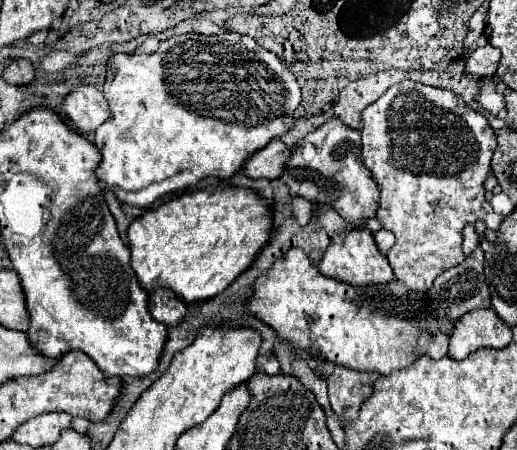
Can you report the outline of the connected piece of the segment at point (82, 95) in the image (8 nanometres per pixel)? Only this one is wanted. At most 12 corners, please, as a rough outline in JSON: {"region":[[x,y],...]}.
{"region":[[77,86],[63,100],[63,112],[81,134],[109,118],[95,86]]}

